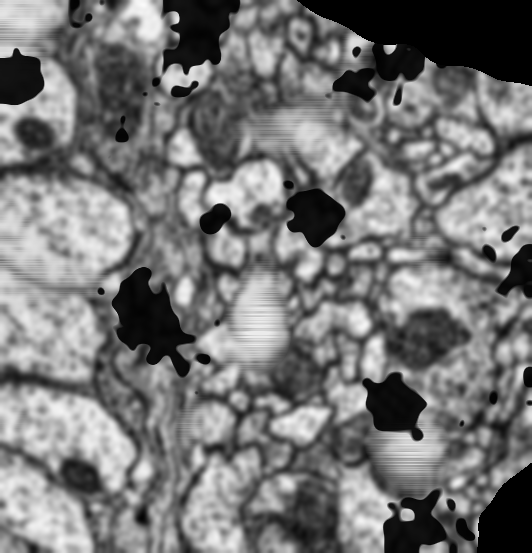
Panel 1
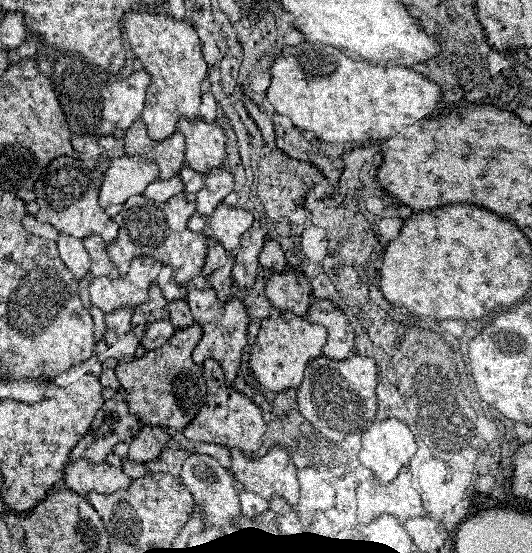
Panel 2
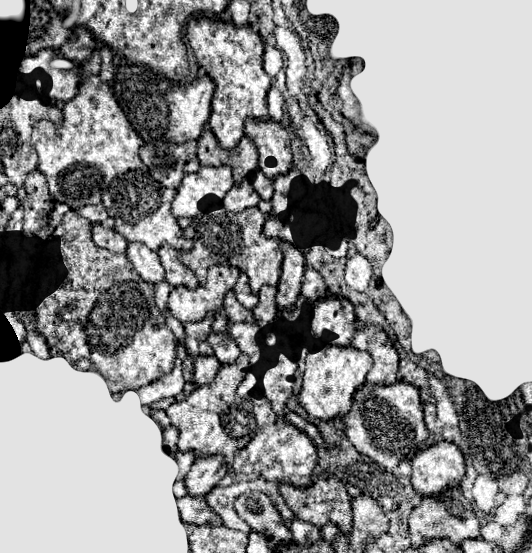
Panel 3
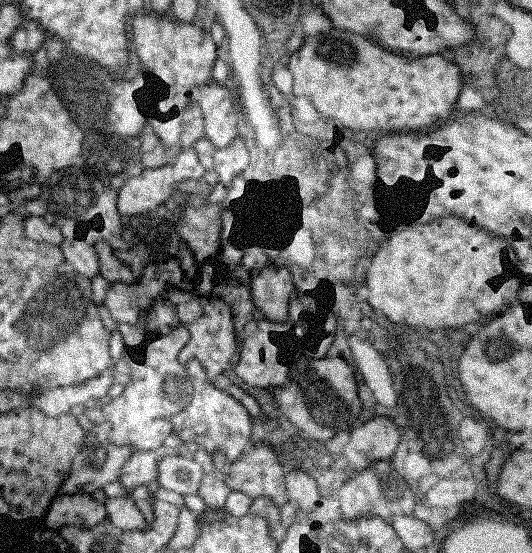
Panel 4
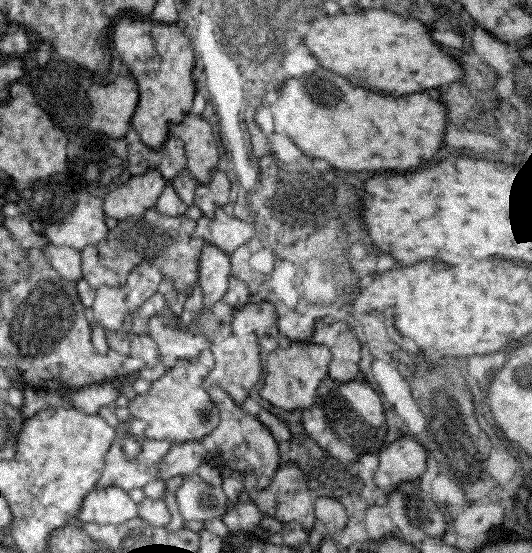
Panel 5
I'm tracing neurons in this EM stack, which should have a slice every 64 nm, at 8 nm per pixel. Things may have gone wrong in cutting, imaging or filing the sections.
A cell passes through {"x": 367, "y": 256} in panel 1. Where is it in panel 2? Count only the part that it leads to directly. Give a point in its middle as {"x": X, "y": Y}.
{"x": 157, "y": 334}

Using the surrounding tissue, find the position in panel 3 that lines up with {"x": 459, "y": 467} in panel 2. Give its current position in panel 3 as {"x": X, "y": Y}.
{"x": 512, "y": 491}

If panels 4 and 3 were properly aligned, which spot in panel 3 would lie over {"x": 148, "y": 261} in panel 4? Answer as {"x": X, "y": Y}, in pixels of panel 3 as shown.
{"x": 211, "y": 258}

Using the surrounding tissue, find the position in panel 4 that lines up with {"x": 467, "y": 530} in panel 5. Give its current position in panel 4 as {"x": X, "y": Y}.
{"x": 439, "y": 503}

